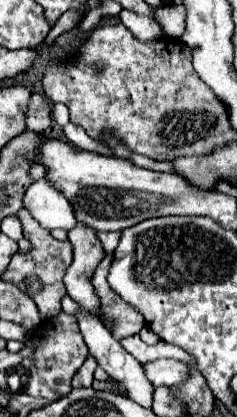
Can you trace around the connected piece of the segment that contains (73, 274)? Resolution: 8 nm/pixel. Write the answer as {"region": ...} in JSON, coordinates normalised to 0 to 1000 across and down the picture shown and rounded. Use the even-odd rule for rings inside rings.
{"region":[[[354,537],[312,542],[287,556],[287,576],[312,595],[312,628],[270,657],[278,695],[321,695],[321,729],[354,734],[414,758],[422,715],[405,715],[405,695],[388,686],[388,657],[405,638],[439,619],[439,595],[405,566],[405,556]]]}

